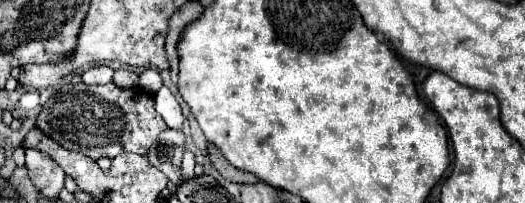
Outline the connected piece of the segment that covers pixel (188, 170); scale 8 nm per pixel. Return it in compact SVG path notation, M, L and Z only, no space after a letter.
M186 152L184 154L184 160L182 160L182 178L186 182L192 176L194 176L194 154L192 152Z

